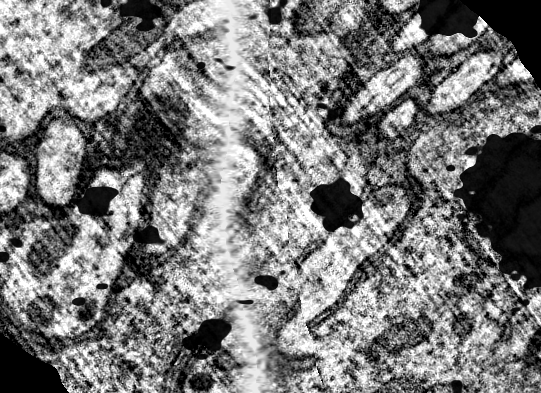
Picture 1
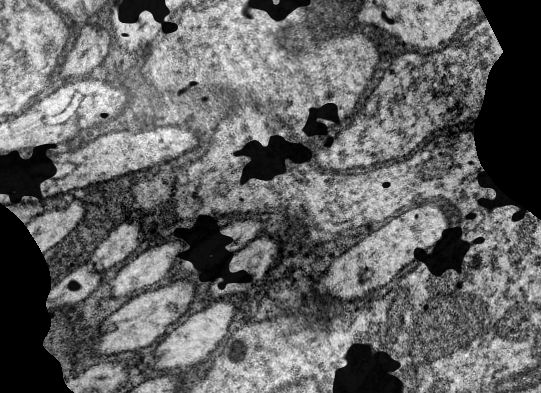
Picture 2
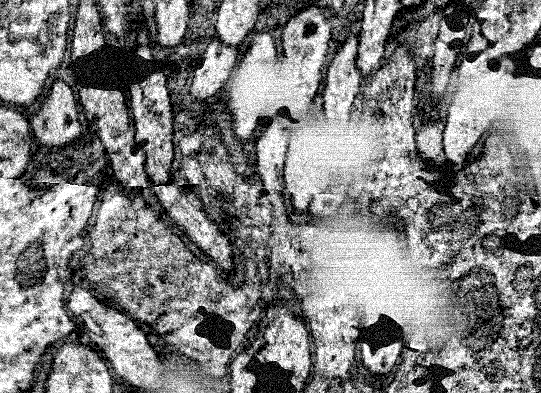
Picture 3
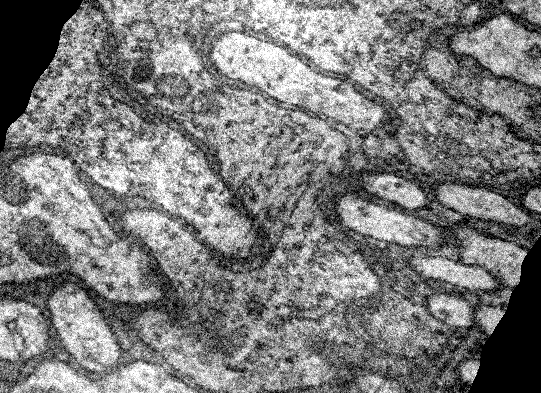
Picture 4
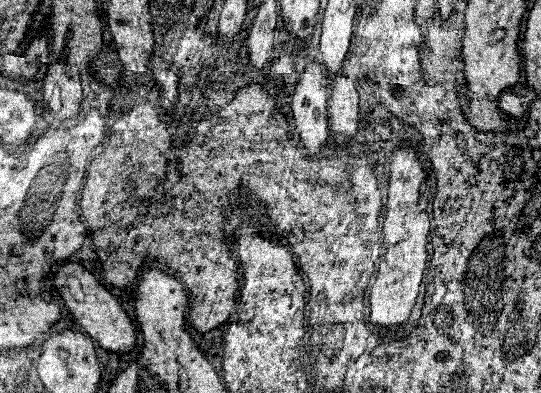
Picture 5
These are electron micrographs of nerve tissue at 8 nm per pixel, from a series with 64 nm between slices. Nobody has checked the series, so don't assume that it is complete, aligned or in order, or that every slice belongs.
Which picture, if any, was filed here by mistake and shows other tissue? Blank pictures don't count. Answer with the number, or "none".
none

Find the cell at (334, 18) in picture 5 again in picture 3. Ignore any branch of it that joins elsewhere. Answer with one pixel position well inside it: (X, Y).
(344, 79)

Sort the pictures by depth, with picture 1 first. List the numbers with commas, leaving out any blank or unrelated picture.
1, 4, 5, 2, 3

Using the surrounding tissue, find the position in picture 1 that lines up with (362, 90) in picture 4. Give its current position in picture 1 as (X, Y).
(394, 234)

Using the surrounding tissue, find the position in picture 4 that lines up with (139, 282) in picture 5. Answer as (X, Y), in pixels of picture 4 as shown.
(130, 296)

